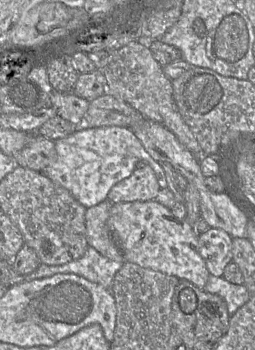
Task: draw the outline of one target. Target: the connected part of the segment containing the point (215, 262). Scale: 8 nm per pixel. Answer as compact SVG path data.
M216 228L198 236L199 252L211 275L221 277L226 265L233 261L232 240L227 232Z

